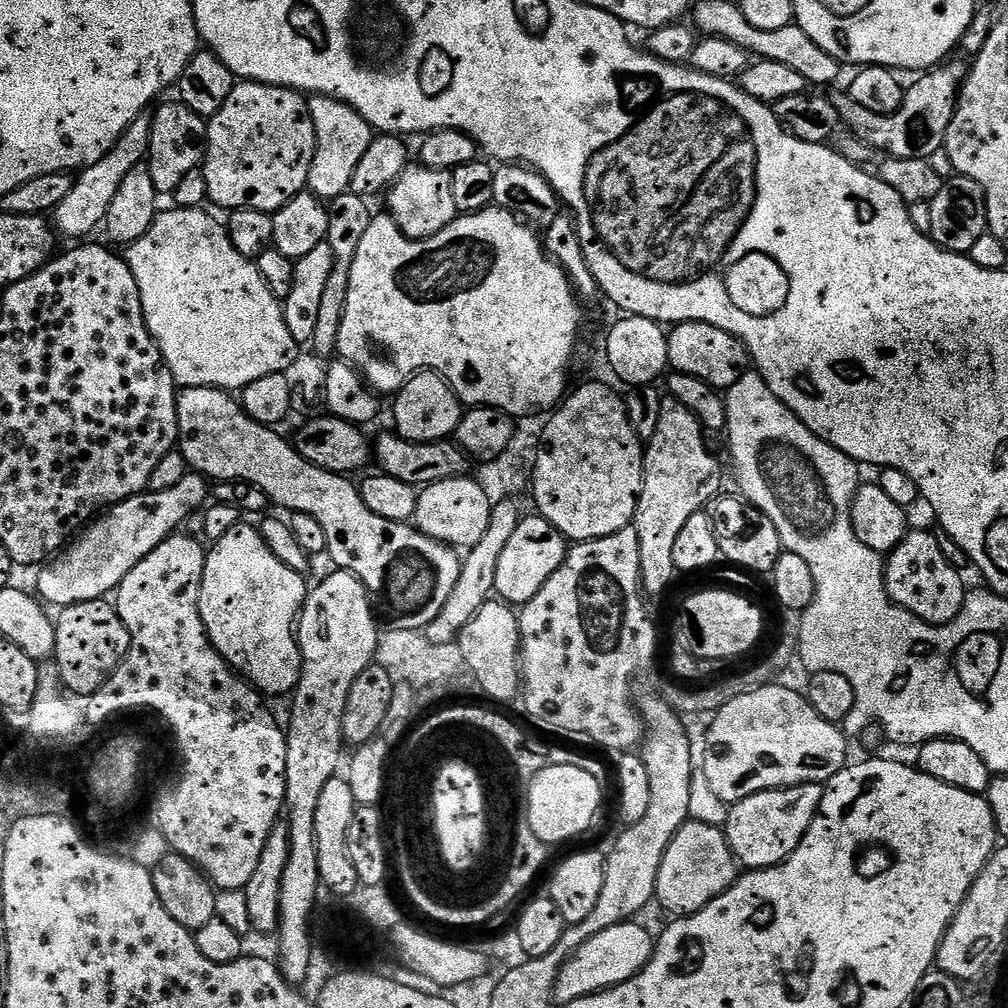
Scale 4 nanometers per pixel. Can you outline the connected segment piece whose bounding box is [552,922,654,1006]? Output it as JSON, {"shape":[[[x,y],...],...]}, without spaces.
{"shape":[[[640,922],[610,926],[610,930],[602,930],[602,934],[594,934],[590,942],[577,948],[576,953],[560,967],[560,973],[552,991],[553,1005],[567,1006],[570,1002],[578,1002],[578,998],[605,992],[607,988],[618,986],[638,975],[646,966],[646,962],[650,962],[654,936],[642,925],[636,923]]]}

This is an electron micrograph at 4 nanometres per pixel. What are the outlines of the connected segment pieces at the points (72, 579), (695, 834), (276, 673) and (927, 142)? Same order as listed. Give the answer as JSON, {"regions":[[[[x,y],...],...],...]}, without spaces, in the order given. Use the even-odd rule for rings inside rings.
{"regions":[[[[189,474],[178,486],[170,486],[170,490],[148,490],[121,504],[113,504],[106,514],[93,519],[51,563],[37,571],[41,571],[36,576],[35,588],[39,599],[45,605],[57,604],[57,609],[63,610],[72,604],[99,600],[115,593],[122,578],[126,578],[146,554],[173,535],[191,512],[199,513],[209,496],[209,481],[199,474]]],[[[689,822],[670,842],[658,870],[656,900],[673,917],[689,916],[718,898],[738,879],[738,861],[728,844],[723,827]]],[[[241,522],[230,530],[226,530],[226,534],[223,538],[215,540],[211,547],[207,549],[204,557],[204,573],[202,574],[202,590],[200,591],[200,613],[202,614],[202,622],[208,631],[212,648],[218,650],[220,657],[229,664],[233,672],[243,676],[257,692],[268,698],[271,698],[271,696],[284,695],[287,697],[289,694],[295,693],[296,683],[300,681],[302,661],[300,658],[300,642],[298,639],[298,621],[300,618],[300,610],[303,608],[305,600],[308,599],[308,593],[310,591],[309,585],[304,585],[304,579],[305,577],[301,575],[301,573],[290,570],[290,566],[278,562],[278,558],[274,558],[274,554],[266,546],[259,527],[252,525],[251,528],[247,522]]],[[[945,63],[931,70],[925,71],[919,77],[920,80],[913,88],[909,87],[904,94],[902,106],[894,114],[883,116],[874,114],[874,110],[866,110],[858,106],[851,96],[841,94],[833,95],[831,102],[840,115],[841,125],[846,126],[864,144],[877,148],[888,158],[918,158],[919,160],[930,160],[936,150],[944,147],[950,122],[954,118],[956,100],[968,77],[969,65]]]]}

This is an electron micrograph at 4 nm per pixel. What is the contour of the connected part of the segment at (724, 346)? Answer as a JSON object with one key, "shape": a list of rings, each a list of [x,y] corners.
{"shape":[[[687,320],[668,332],[668,362],[675,371],[698,378],[711,388],[727,390],[734,387],[750,364],[750,357],[741,341],[726,330],[702,322]]]}

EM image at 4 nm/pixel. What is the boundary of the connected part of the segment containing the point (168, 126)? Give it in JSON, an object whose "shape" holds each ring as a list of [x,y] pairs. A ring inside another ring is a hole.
{"shape":[[[182,102],[164,104],[157,112],[151,113],[152,133],[146,161],[150,174],[154,178],[157,193],[175,193],[178,182],[190,174],[190,170],[201,167],[206,151],[208,126],[205,117],[199,116]]]}

